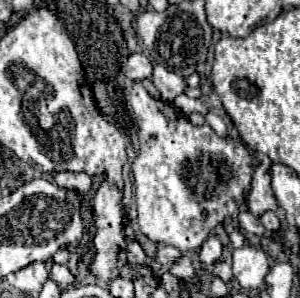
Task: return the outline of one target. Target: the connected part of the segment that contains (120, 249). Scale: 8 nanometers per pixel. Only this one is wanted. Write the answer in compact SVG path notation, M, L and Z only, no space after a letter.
M102 180L98 192L94 194L94 256L90 260L90 272L98 280L114 280L120 274L120 268L126 264L126 240L122 236L122 212L120 212L122 190L118 190L112 182Z

